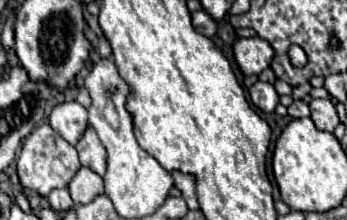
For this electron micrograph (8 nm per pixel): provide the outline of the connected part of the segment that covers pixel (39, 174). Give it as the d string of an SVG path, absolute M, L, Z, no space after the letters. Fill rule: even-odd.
M48 123L36 127L26 137L16 165L18 165L18 177L20 177L22 187L34 189L42 197L46 197L56 187L66 187L70 183L70 179L76 175L76 171L80 169L76 149L68 141L64 141L60 135L56 135L56 131L52 131L52 127Z

